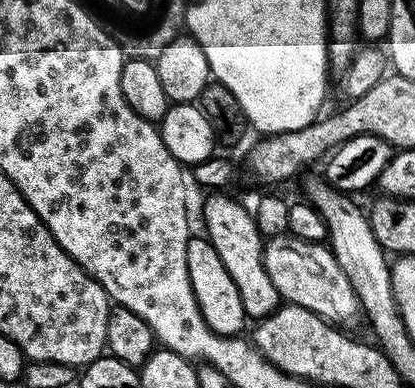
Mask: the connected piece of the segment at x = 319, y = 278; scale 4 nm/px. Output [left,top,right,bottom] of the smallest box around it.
[263,234,359,322]

